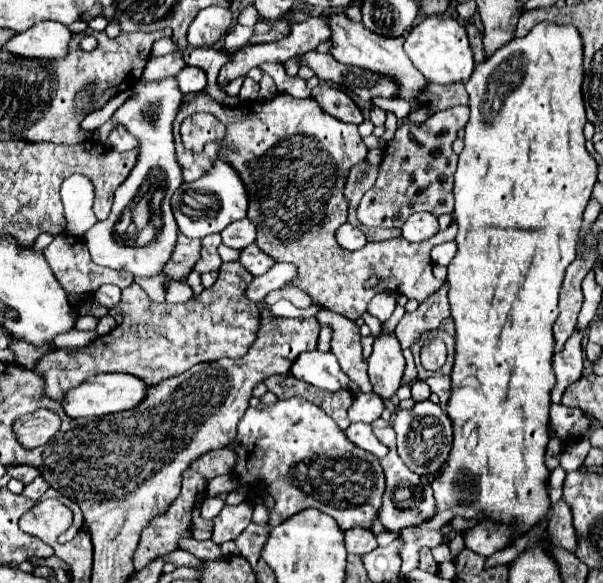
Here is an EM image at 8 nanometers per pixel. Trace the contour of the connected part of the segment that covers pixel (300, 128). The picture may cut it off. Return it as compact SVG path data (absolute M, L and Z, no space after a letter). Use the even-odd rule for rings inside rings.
M204 95L202 99L188 103L176 115L174 143L184 181L200 179L208 169L212 169L216 159L226 161L240 175L250 199L248 219L254 221L258 229L256 245L276 261L298 265L300 275L292 285L306 289L314 303L326 307L316 315L316 319L334 329L332 353L336 355L342 371L358 383L362 393L372 393L368 361L362 355L360 331L354 321L362 317L370 299L380 291L394 291L416 301L428 299L442 285L432 275L430 251L432 247L456 237L456 221L452 221L446 231L438 231L432 239L418 245L398 237L366 243L360 251L342 249L336 241L336 229L344 225L348 215L348 201L344 197L346 179L350 169L364 161L368 149L356 125L342 123L340 119L326 115L312 97L294 99L290 95L276 95L270 101L254 101L248 111L228 111L226 105L220 105L210 95ZM198 111L212 113L226 125L222 145L208 147L200 155L184 149L178 133L182 119ZM370 277L378 277L380 283L376 287L364 287Z

